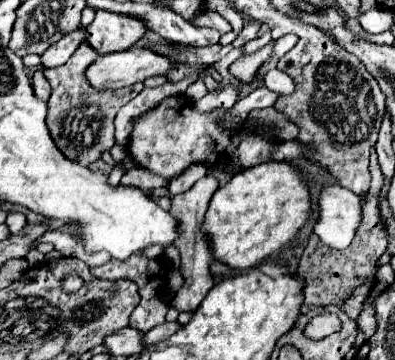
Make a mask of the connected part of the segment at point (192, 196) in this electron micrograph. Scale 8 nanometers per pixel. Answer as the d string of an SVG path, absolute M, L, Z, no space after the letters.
M211 174L203 176L201 180L197 180L193 184L191 190L187 190L185 194L179 194L179 196L171 196L171 208L169 208L169 214L175 214L175 220L179 222L179 242L175 242L175 246L179 248L181 252L181 266L179 266L179 272L185 280L185 284L177 290L177 294L173 296L171 300L171 306L177 310L177 312L195 312L197 306L201 304L201 300L207 296L207 292L213 288L213 278L209 274L209 264L215 262L213 256L211 256L211 246L209 242L205 240L205 236L201 234L201 224L205 220L205 212L207 212L207 204L213 196L213 192L219 188L219 180Z

